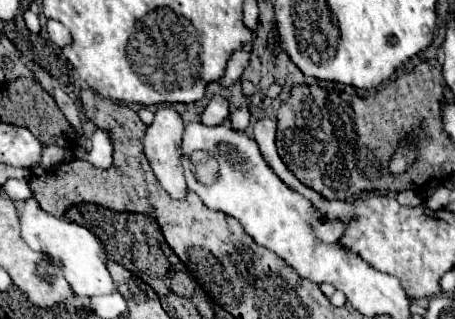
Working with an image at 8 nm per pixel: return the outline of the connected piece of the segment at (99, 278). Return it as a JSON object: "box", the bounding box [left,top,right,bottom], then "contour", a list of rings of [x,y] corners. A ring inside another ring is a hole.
{"box":[20,199,114,295],"contour":[[[26,199],[24,209],[20,215],[20,225],[22,225],[22,235],[28,239],[28,245],[36,251],[46,251],[54,259],[56,265],[64,271],[64,277],[72,285],[72,289],[78,295],[110,295],[114,293],[114,281],[110,277],[110,271],[106,267],[106,251],[102,241],[88,229],[76,223],[70,223],[66,219],[58,219],[46,211],[40,209],[36,199]]]}

